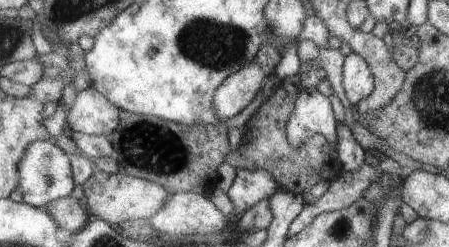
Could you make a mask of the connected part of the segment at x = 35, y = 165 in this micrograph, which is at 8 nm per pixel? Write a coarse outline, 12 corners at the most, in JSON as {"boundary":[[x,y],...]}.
{"boundary":[[29,144],[19,168],[21,200],[38,208],[76,186],[67,154]]}

